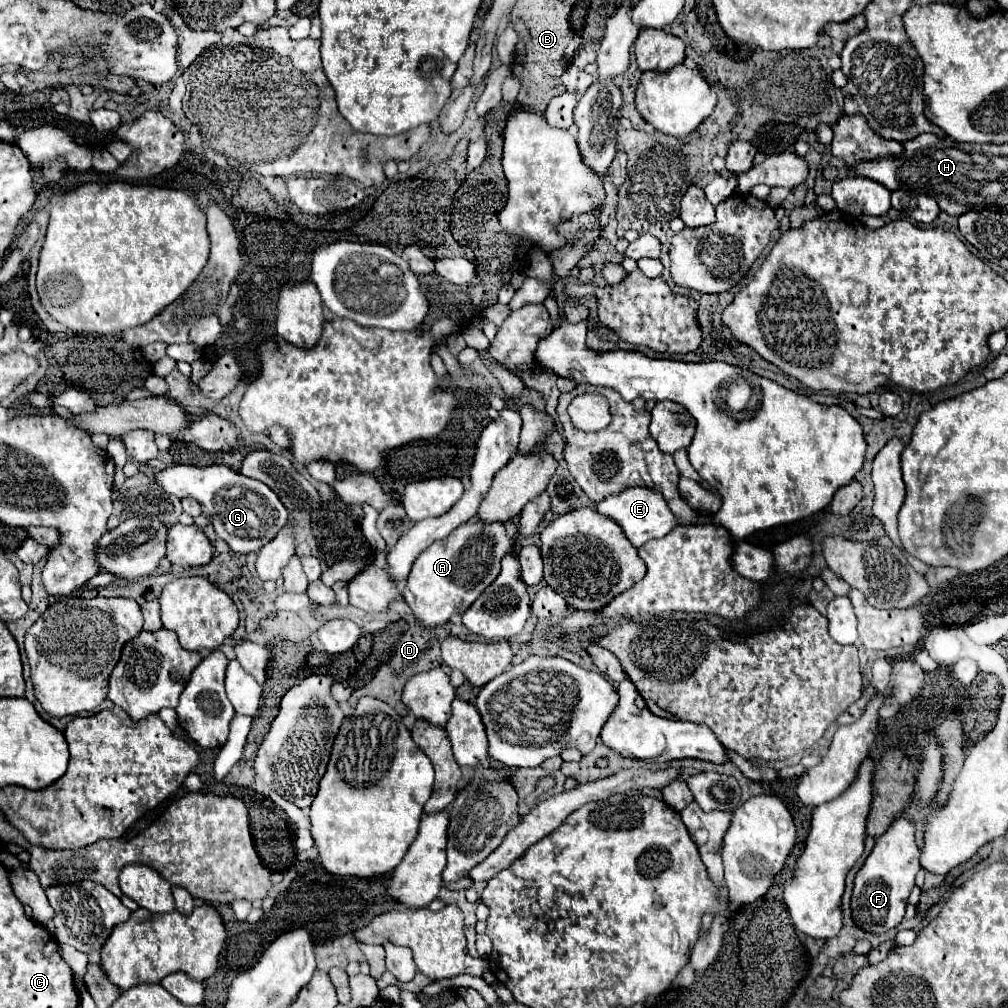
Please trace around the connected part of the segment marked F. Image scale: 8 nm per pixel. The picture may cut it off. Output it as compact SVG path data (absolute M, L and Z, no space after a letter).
M909 809L895 819L895 823L877 839L873 851L869 853L869 857L865 859L863 867L857 871L855 875L855 883L853 883L853 895L851 895L851 917L853 923L867 931L867 933L887 933L889 929L897 927L905 915L905 907L907 907L907 899L911 889L915 887L915 875L919 873L919 847L915 847L915 839L913 839L913 821L909 819Z

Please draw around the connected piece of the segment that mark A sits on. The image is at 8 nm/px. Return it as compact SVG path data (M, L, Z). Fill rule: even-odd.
M469 521L451 531L451 535L443 541L427 547L415 559L407 577L403 599L409 603L423 627L445 625L453 615L461 615L471 605L471 601L475 601L485 591L485 587L495 581L503 555L513 553L513 549L515 543L507 535L503 523Z

